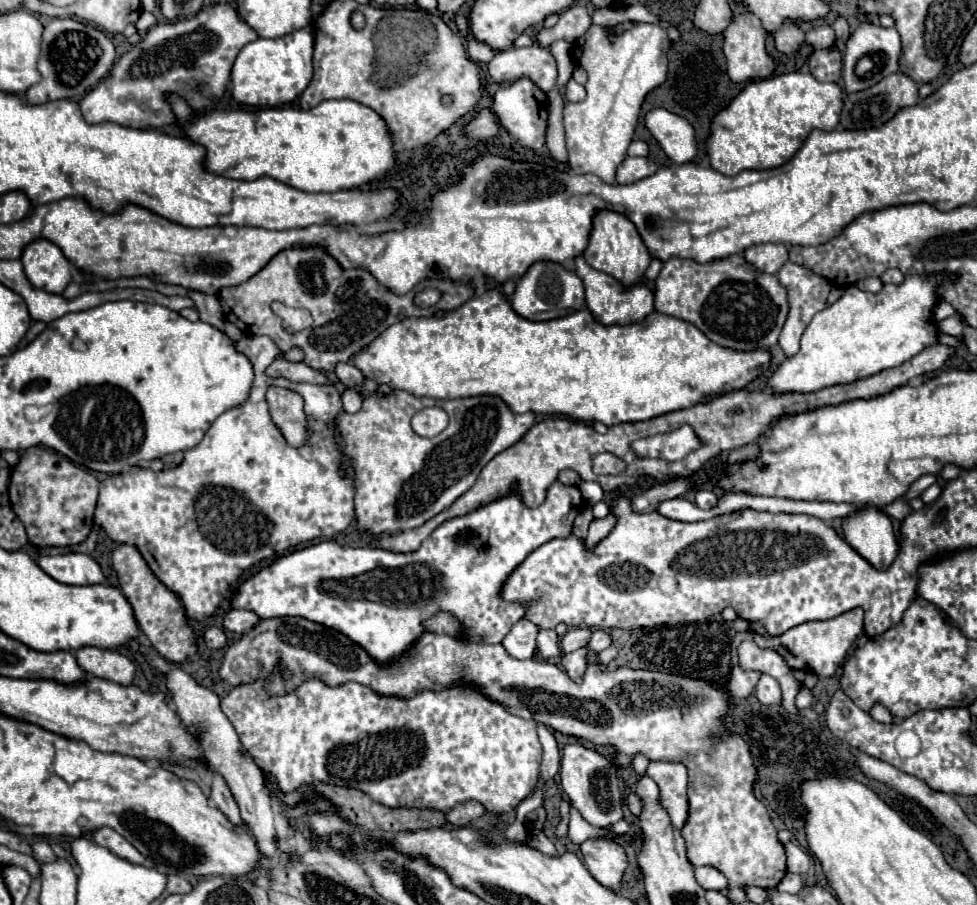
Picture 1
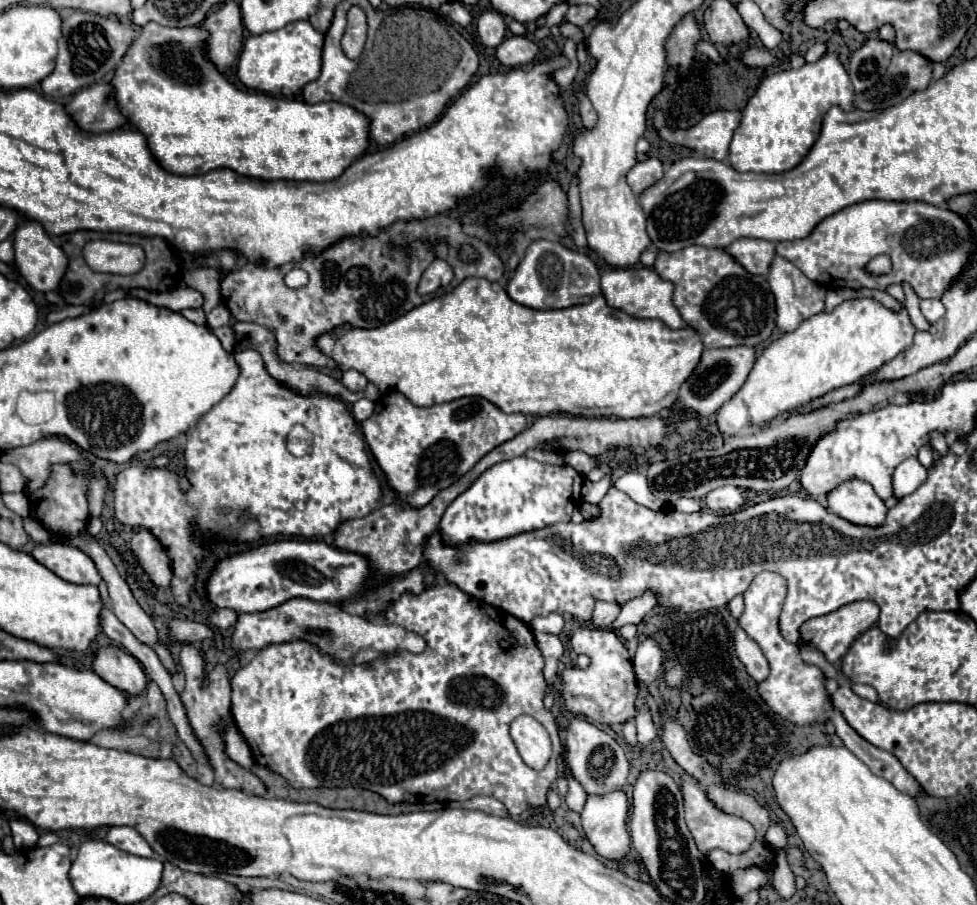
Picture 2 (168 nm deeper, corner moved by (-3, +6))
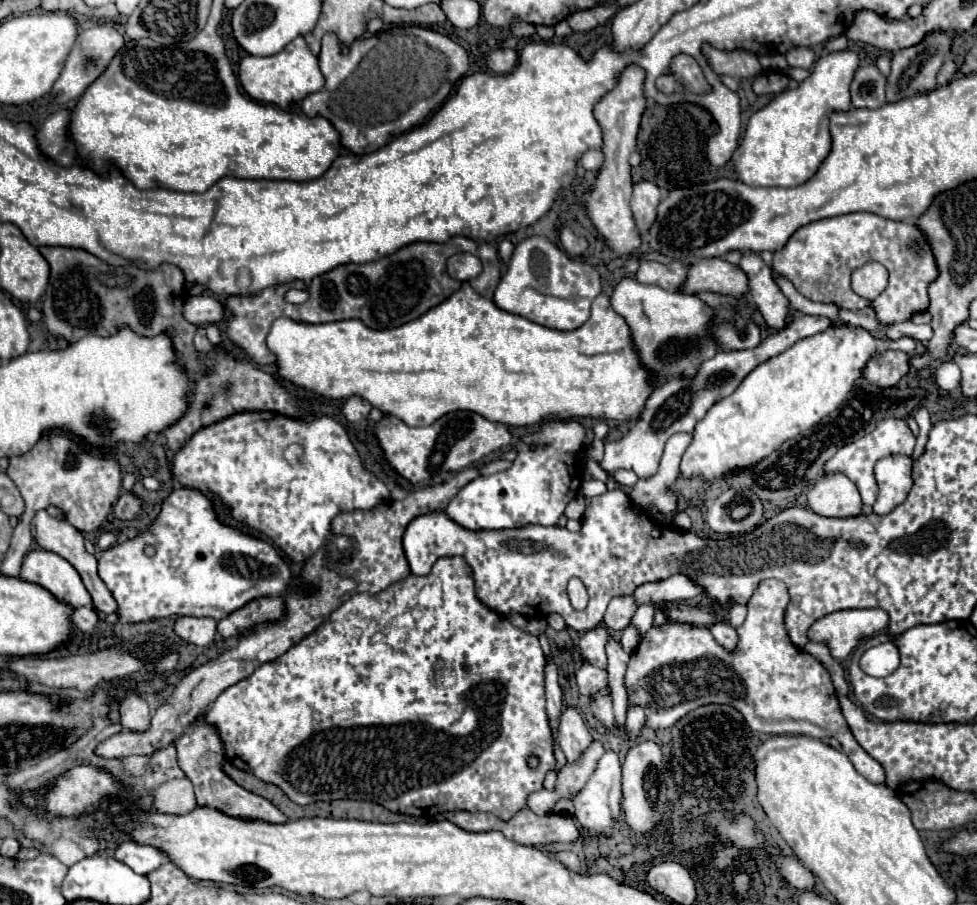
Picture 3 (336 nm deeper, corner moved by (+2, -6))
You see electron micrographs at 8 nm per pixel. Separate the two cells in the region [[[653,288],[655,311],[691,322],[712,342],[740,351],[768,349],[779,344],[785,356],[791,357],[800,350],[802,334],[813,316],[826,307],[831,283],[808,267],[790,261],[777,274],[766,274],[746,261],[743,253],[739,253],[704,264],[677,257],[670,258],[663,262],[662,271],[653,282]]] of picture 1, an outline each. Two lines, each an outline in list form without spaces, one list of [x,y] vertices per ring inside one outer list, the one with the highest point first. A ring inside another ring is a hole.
[[[743,253],[732,254],[704,264],[677,257],[670,258],[663,262],[662,271],[653,282],[653,288],[655,311],[691,322],[712,342],[740,351],[768,349],[778,344],[779,334],[790,310],[787,286],[780,283],[778,275],[758,270],[751,262],[746,261]]]
[[[786,262],[777,273],[780,283],[783,286],[787,286],[790,310],[788,311],[788,319],[779,334],[778,344],[784,350],[784,354],[787,357],[794,356],[800,350],[800,342],[804,330],[810,324],[813,316],[817,312],[821,312],[826,307],[829,292],[831,290],[831,283],[824,276],[819,276],[815,272],[812,272],[808,267],[800,266],[800,264],[794,264],[794,262]]]

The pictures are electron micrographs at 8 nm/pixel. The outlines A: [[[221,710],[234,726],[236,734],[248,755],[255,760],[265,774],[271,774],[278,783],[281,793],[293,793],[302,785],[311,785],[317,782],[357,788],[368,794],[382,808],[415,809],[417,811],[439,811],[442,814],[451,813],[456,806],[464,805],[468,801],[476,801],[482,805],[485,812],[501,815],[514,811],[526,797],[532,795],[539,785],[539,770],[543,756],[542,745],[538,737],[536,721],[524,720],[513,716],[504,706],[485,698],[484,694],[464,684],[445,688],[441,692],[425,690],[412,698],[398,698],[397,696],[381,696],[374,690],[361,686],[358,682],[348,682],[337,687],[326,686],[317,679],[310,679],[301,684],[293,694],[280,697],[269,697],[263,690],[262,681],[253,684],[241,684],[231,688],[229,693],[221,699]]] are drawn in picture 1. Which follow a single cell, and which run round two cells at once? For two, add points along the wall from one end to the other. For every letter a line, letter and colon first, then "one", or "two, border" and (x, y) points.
A: one

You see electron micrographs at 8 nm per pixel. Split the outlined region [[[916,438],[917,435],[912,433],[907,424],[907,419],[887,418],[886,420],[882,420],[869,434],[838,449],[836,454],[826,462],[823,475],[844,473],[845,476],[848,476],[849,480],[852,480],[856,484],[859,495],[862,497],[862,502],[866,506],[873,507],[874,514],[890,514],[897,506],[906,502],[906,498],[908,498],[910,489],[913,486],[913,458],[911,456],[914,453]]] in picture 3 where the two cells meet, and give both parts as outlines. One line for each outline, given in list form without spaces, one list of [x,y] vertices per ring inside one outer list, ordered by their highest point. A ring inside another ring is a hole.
[[[887,418],[882,420],[869,434],[838,449],[836,454],[826,462],[823,475],[844,473],[845,476],[848,476],[849,480],[856,484],[859,495],[862,497],[862,502],[866,506],[873,507],[879,493],[878,483],[874,474],[875,465],[878,461],[882,460],[882,457],[894,455],[912,456],[916,445],[916,438],[917,435],[912,433],[907,424],[907,419]]]
[[[887,456],[878,461],[874,467],[879,488],[878,498],[873,504],[874,514],[890,514],[906,502],[913,486],[912,468],[911,456]]]

